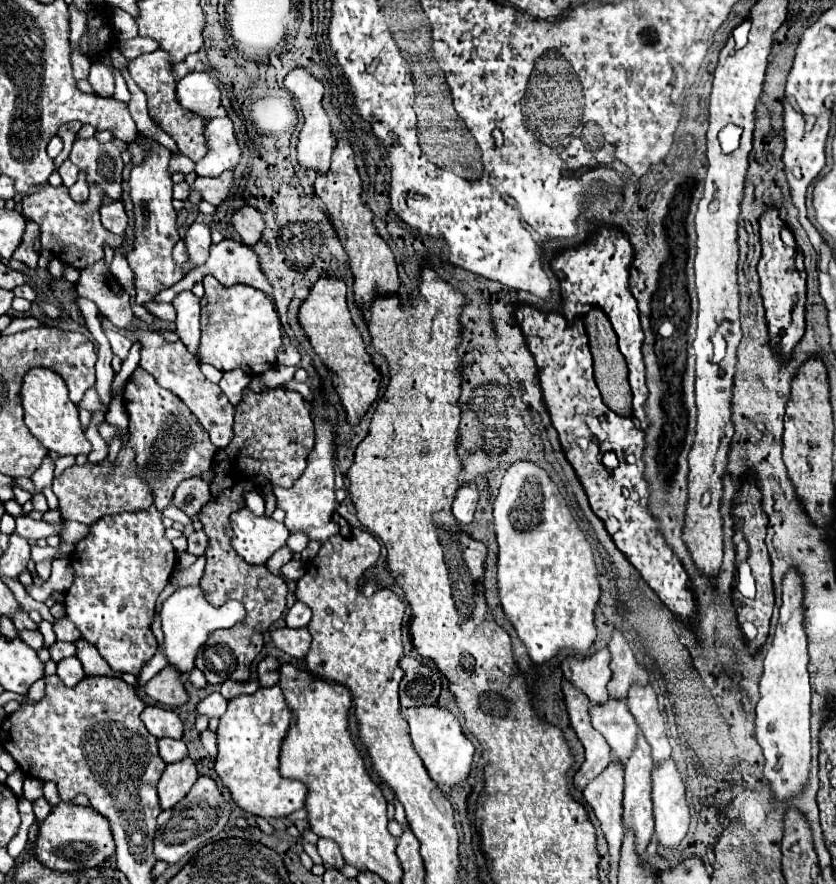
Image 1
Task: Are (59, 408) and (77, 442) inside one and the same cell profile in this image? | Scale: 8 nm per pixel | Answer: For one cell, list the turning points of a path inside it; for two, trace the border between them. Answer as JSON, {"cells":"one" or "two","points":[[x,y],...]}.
{"cells":"one","points":[[54,422]]}

